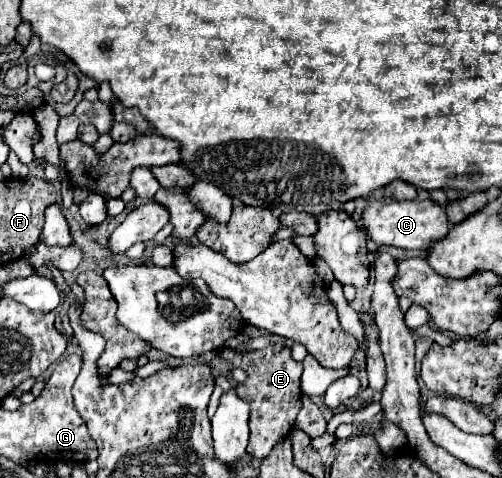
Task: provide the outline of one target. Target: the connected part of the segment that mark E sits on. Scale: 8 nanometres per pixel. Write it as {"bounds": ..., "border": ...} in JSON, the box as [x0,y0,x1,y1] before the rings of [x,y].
{"bounds":[221,342,303,460],"border":[[[277,342],[263,350],[249,350],[245,354],[235,354],[233,350],[221,350],[221,356],[249,374],[245,384],[237,386],[237,394],[251,406],[249,454],[253,458],[263,460],[265,456],[269,456],[271,448],[279,444],[279,440],[287,438],[289,430],[295,424],[297,412],[301,410],[301,396],[303,396],[301,370],[303,368],[299,362],[291,358],[291,348],[285,342]]]}

